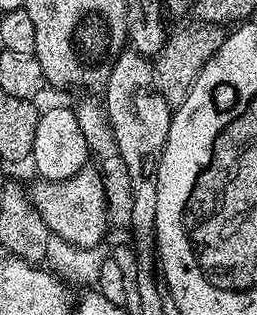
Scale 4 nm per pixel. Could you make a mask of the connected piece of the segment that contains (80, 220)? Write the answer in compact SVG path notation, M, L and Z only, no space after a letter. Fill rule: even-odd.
M87 167L76 176L63 181L38 179L35 182L35 185L28 189L30 202L36 207L36 211L40 211L44 223L57 240L67 241L85 249L92 249L103 244L101 241L106 233L106 225L108 226L108 214L102 174L97 168Z

